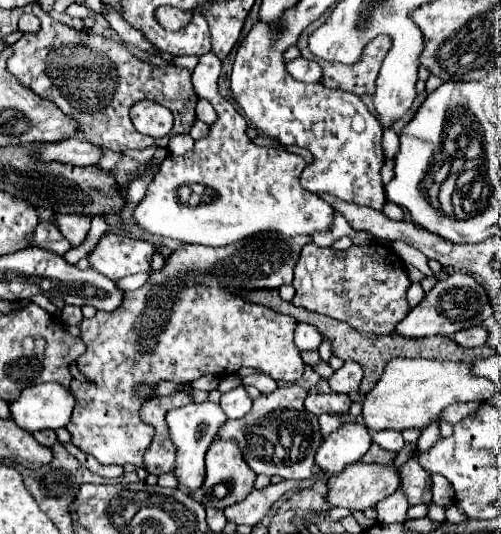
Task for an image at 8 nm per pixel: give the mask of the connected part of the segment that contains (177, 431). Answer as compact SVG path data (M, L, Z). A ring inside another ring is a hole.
M207 400L203 404L193 402L183 408L169 410L165 420L169 426L169 438L177 450L177 462L175 462L173 474L179 482L179 488L183 488L187 494L191 494L191 492L199 490L205 482L205 454L207 454L207 448L211 446L211 442L215 440L217 432L227 422L227 416L223 414L219 404L213 404Z

